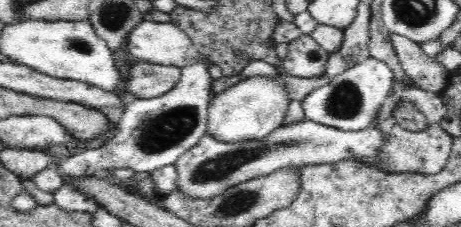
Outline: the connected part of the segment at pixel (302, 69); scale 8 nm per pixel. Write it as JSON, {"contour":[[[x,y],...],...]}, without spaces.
{"contour":[[[302,33],[288,43],[288,54],[281,63],[281,70],[295,77],[321,77],[329,54],[311,34]]]}

